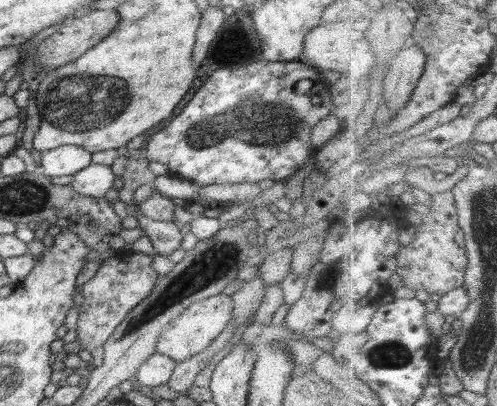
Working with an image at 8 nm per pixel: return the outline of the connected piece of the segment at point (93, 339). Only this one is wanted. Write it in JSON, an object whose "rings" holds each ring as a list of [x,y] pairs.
{"rings":[[[137,252],[131,257],[119,254],[103,260],[95,275],[81,287],[85,301],[80,306],[76,331],[80,347],[91,353],[95,367],[104,362],[104,345],[109,336],[131,310],[151,295],[158,276],[152,256]]]}

